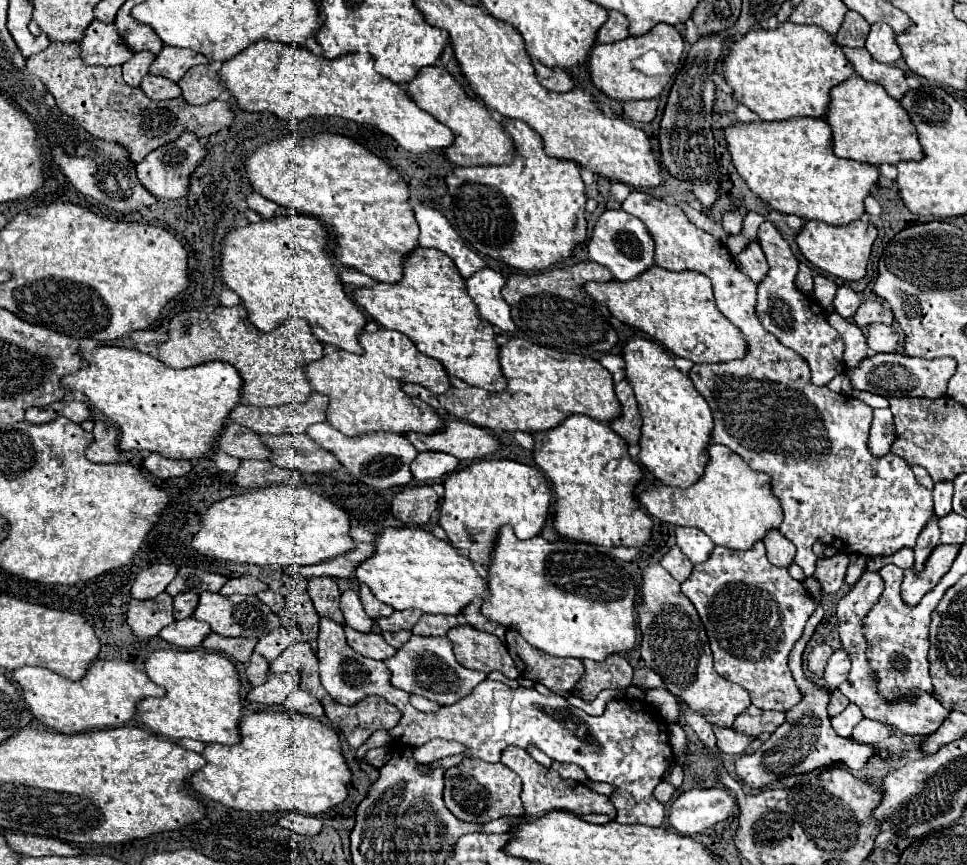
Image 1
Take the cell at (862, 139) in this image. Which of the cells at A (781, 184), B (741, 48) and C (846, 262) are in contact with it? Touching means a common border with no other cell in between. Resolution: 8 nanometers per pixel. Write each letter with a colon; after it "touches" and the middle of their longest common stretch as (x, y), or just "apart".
A: touches (838, 155)
B: touches (830, 93)
C: apart

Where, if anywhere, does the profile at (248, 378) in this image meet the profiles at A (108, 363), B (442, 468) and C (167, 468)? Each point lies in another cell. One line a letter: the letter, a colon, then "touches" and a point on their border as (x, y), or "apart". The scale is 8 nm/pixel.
A: touches (205, 362)
B: apart
C: apart

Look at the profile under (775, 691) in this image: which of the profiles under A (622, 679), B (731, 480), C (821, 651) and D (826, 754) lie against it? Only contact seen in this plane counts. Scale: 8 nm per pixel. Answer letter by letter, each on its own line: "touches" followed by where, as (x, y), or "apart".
A: apart
B: touches (738, 549)
C: apart
D: touches (796, 642)

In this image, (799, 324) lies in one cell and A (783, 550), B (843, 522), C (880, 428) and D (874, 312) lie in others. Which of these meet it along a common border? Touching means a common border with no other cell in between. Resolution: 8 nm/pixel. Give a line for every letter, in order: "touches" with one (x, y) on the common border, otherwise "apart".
A: apart
B: touches (782, 343)
C: apart
D: apart

